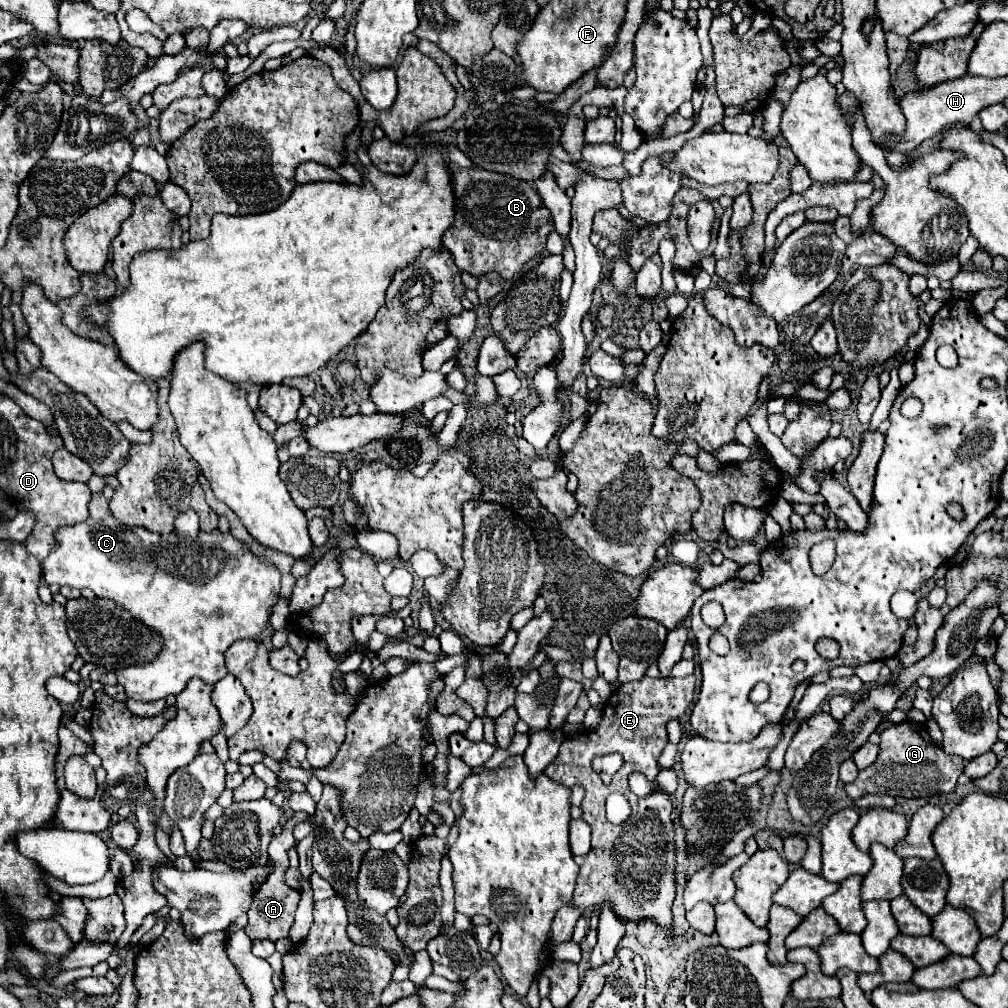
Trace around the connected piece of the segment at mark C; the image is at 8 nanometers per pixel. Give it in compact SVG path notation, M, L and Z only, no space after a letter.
M92 493L90 517L84 523L58 529L56 547L52 549L52 555L44 559L42 571L48 585L70 585L78 589L88 587L96 593L96 597L116 601L118 607L136 617L136 621L144 621L148 629L162 637L162 649L154 661L114 671L118 685L122 685L126 695L136 701L154 701L178 695L192 677L198 677L208 685L216 685L216 681L228 673L224 665L224 651L238 639L260 637L280 595L280 571L254 555L250 547L236 539L230 531L200 531L196 539L180 539L174 531L170 535L160 535L148 531L146 527L124 527L112 517L102 493Z

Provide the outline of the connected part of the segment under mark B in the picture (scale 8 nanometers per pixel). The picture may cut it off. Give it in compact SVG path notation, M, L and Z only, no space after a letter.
M452 169L452 185L456 197L456 223L444 233L442 241L462 273L482 277L488 271L496 271L504 279L512 279L526 267L528 261L532 261L546 249L546 239L554 231L552 215L530 183L484 169Z

